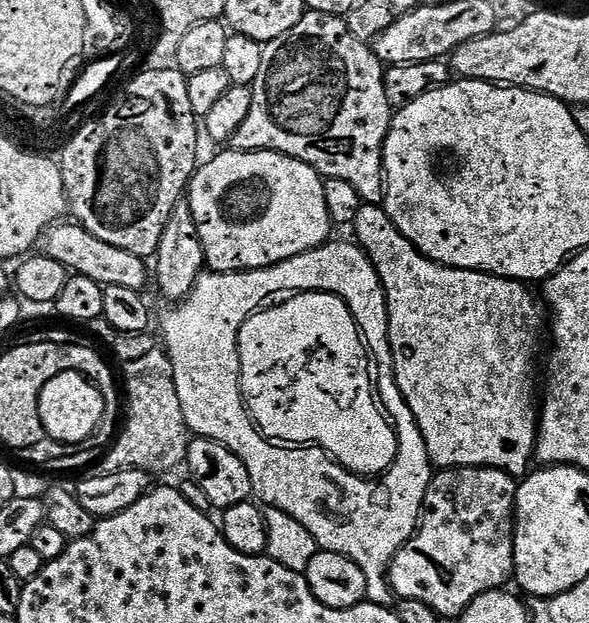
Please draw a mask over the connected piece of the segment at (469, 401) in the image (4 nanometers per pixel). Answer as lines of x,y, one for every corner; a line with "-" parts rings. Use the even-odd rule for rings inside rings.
363,205
361,211
357,213
357,219
353,226
355,232
354,240
357,242
363,254
368,257
373,263
379,278
383,283
383,290
387,296
387,334
391,340
391,354
395,360
395,382
401,391
401,395
405,399
405,403
409,407
409,411
413,411
413,419
417,423
417,427
421,431
421,435
425,439
425,447
427,454
431,457
432,466
438,467
440,470
444,469
470,469
472,467
482,467
484,469
503,469
512,475
520,475
526,471
530,465
533,465
533,458
535,455
535,441
539,438
539,415
541,412
540,406
537,404
537,393
535,397
535,360
539,357
539,336
545,333
545,309
542,304
530,293
528,286
522,281
510,281
507,277
495,277
491,273
478,273
472,269
454,269
448,265
439,265
436,261
430,261
423,252
420,251
413,243
409,243
409,239
405,239
405,235
401,235
401,231
397,231
397,223
393,223
393,219
389,219
386,208
383,205

